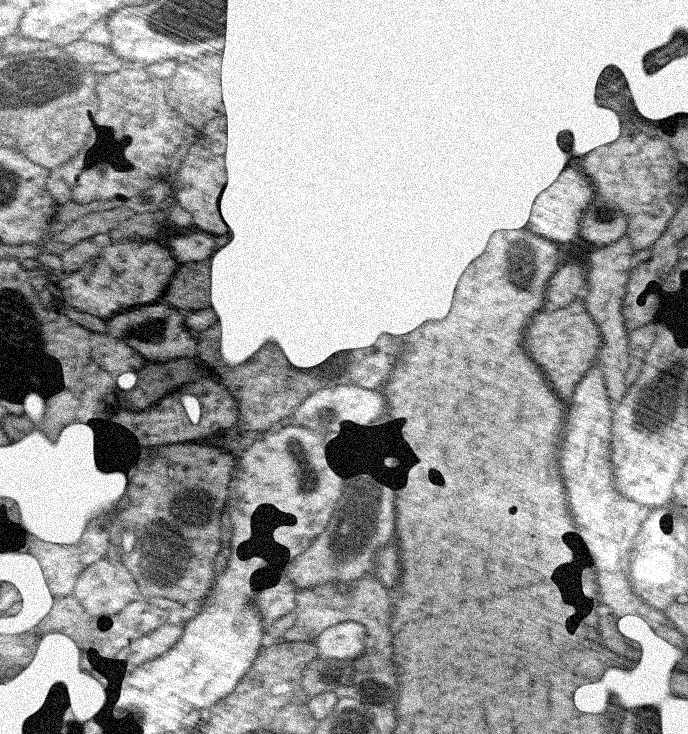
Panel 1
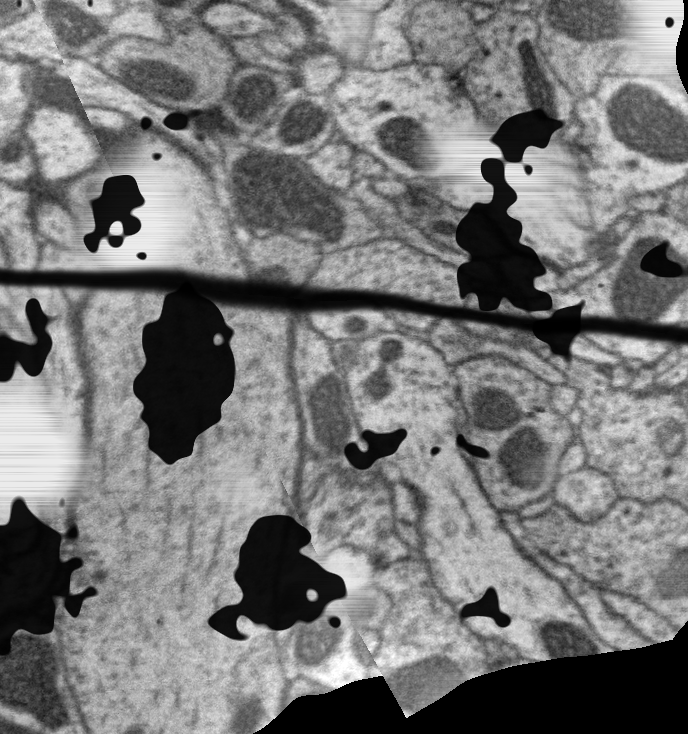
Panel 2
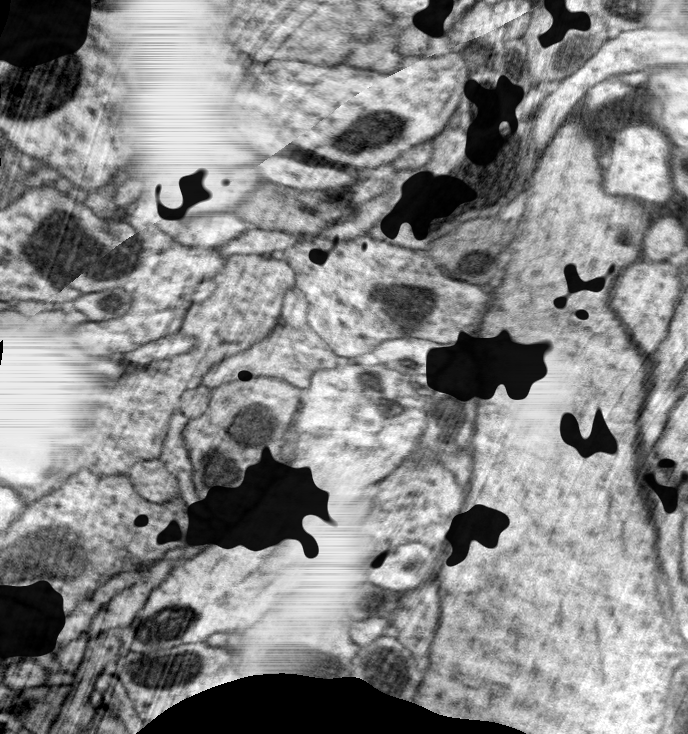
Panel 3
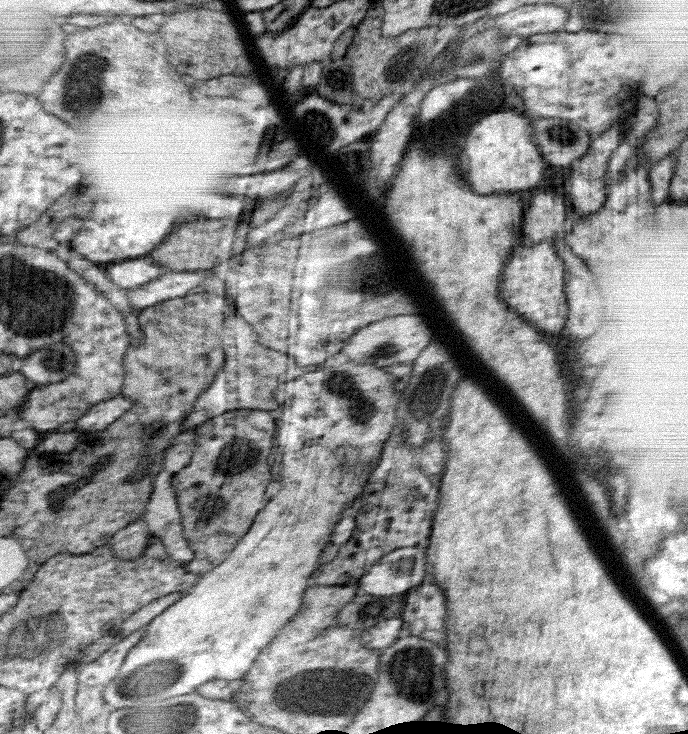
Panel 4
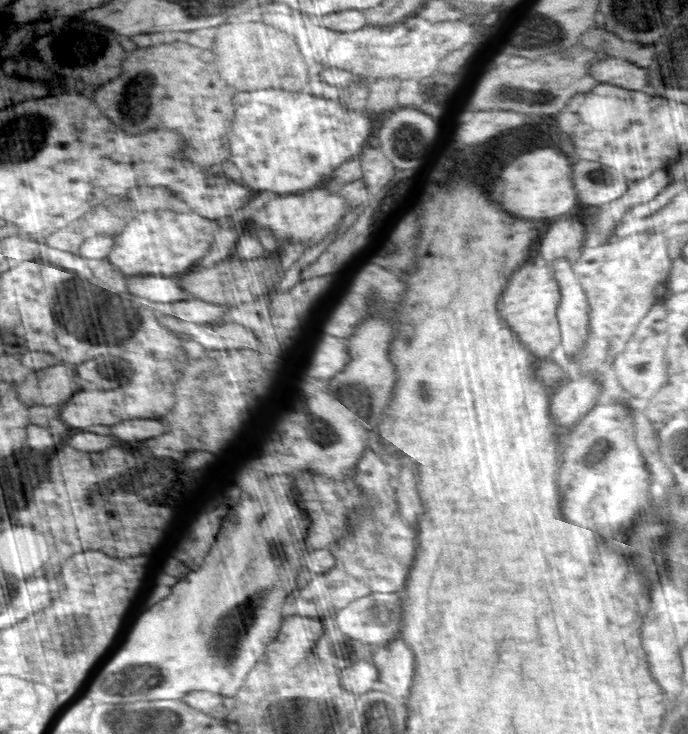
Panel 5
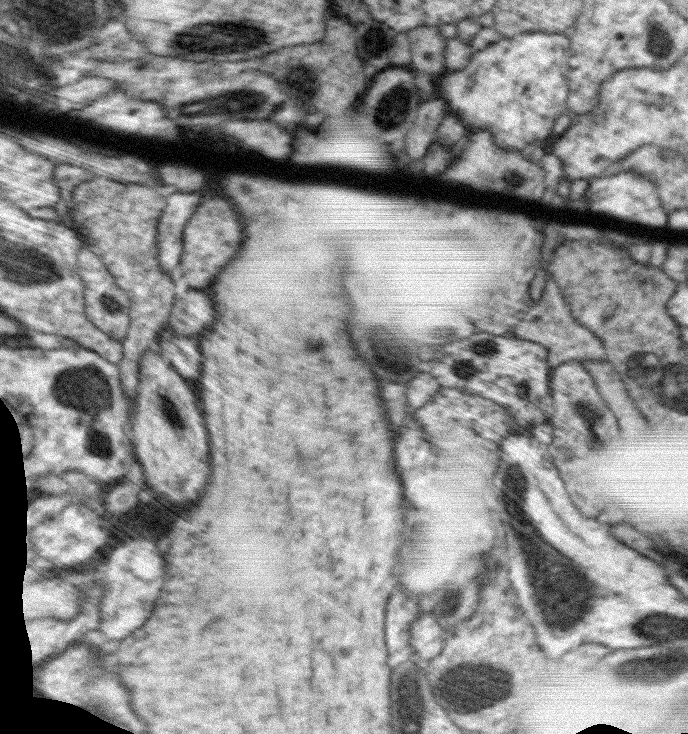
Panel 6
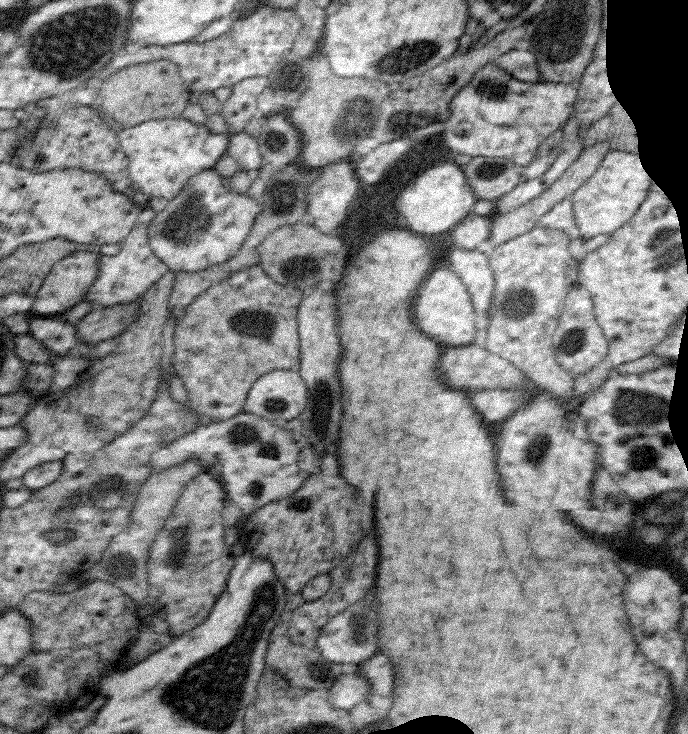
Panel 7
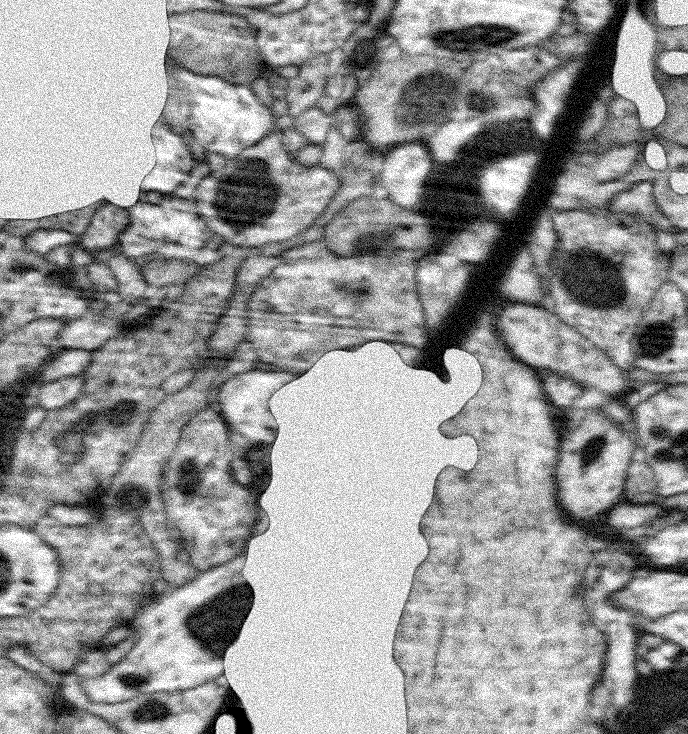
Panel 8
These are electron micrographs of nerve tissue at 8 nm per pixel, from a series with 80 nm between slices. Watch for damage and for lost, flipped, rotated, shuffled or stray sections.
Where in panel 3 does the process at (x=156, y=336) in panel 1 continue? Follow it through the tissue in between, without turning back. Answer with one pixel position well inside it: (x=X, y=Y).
(x=213, y=230)

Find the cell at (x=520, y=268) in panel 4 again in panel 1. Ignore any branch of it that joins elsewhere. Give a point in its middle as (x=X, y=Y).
(x=564, y=343)

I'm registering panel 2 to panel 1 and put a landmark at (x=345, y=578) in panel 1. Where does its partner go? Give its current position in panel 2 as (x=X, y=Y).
(x=346, y=493)

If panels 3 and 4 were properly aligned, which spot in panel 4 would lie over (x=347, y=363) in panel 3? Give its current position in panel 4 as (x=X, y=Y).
(x=317, y=370)

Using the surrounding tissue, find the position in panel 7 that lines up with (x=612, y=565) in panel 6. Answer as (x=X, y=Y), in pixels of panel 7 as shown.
(x=166, y=672)

